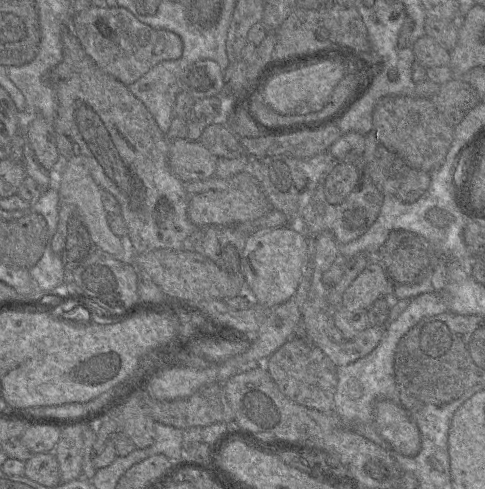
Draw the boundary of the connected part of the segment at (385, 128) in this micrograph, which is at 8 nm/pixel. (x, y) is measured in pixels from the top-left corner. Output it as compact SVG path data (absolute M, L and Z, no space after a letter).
M390 95L381 98L373 112L373 132L377 139L409 166L431 173L445 161L453 141L454 127L448 125L430 98Z

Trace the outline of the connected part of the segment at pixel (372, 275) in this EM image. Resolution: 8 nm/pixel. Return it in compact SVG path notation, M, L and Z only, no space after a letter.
M371 259L344 292L341 307L367 310L379 298L390 297L392 300L392 290L393 283L382 264Z

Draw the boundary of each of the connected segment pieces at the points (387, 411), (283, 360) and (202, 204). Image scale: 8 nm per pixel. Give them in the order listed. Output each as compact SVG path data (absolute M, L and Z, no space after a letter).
M388 399L376 401L374 426L379 435L396 452L412 457L421 449L421 437L417 425L399 402Z
M304 335L290 338L265 361L264 366L280 392L292 401L323 413L335 413L337 366Z
M243 171L222 179L213 176L206 180L185 183L188 216L197 228L230 226L257 219L272 209L257 180Z

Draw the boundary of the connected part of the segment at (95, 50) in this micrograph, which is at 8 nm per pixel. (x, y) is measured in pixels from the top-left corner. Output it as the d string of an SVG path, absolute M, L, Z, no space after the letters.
M91 4L87 9L74 13L72 29L96 65L126 86L159 62L178 59L183 52L183 43L177 34L144 24L123 7L101 8Z

